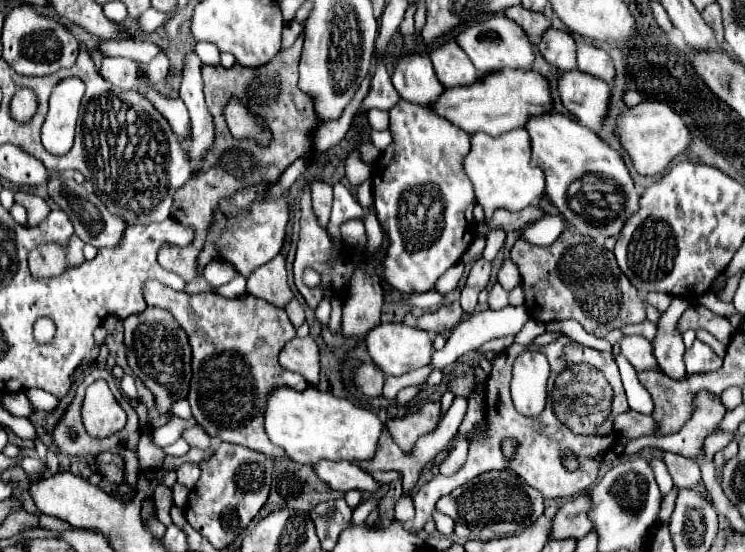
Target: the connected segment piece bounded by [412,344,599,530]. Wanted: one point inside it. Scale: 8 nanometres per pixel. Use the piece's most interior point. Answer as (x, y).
(537, 461)

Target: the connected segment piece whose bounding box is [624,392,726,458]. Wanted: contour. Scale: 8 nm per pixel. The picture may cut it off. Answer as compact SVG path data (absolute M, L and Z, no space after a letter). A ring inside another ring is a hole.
M700 392L696 398L696 410L692 418L686 422L686 426L672 436L642 436L636 440L628 440L624 446L624 454L636 454L642 448L660 448L660 450L670 450L682 456L702 456L702 444L704 438L718 426L722 416L726 414L720 398L714 398L708 392Z

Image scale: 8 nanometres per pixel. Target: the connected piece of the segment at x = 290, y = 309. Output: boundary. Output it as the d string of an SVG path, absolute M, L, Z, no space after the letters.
M292 300L292 302L286 306L286 312L288 312L290 322L292 322L296 328L304 324L304 308L302 308L302 304L300 304L298 300Z

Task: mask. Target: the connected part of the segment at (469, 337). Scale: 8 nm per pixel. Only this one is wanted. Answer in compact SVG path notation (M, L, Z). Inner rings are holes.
M524 305L522 306L506 306L502 310L486 310L483 312L474 312L472 316L466 316L466 320L462 320L450 334L446 346L440 350L440 352L434 352L432 354L432 366L434 368L440 368L444 370L446 366L454 364L460 356L464 356L466 352L472 352L474 348L478 348L481 345L504 337L507 335L516 335L524 324L529 320L529 315Z

